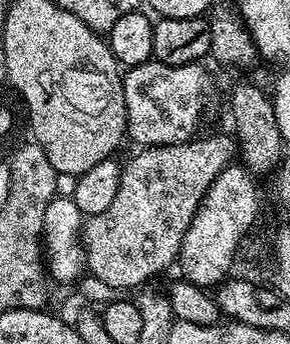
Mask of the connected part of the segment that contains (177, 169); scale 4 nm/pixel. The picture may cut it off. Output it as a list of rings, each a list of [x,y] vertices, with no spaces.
[[[221,133],[198,139],[179,144],[151,145],[137,151],[141,153],[135,154],[129,162],[124,162],[119,192],[116,193],[111,207],[107,207],[107,211],[99,211],[99,215],[84,218],[80,238],[84,246],[84,264],[90,274],[111,287],[133,291],[152,282],[149,281],[152,277],[176,262],[180,256],[183,235],[186,234],[187,227],[211,183],[227,165],[236,160],[239,153],[239,144],[234,134]]]

